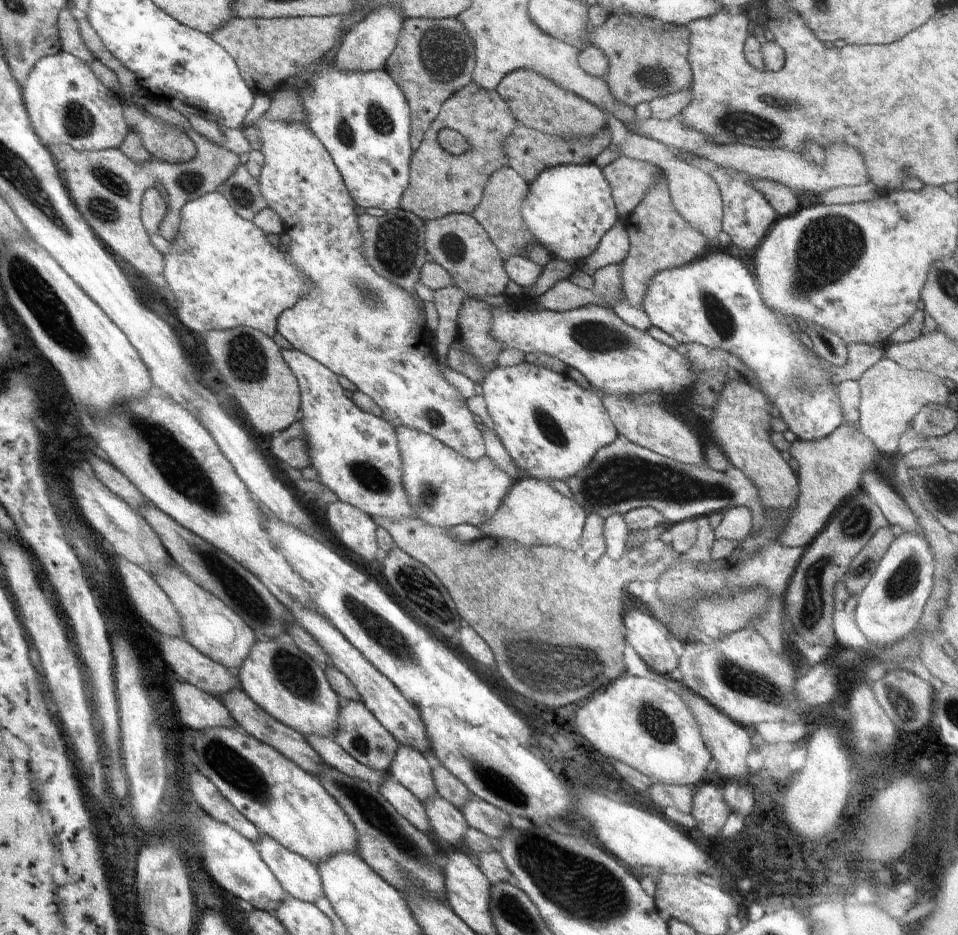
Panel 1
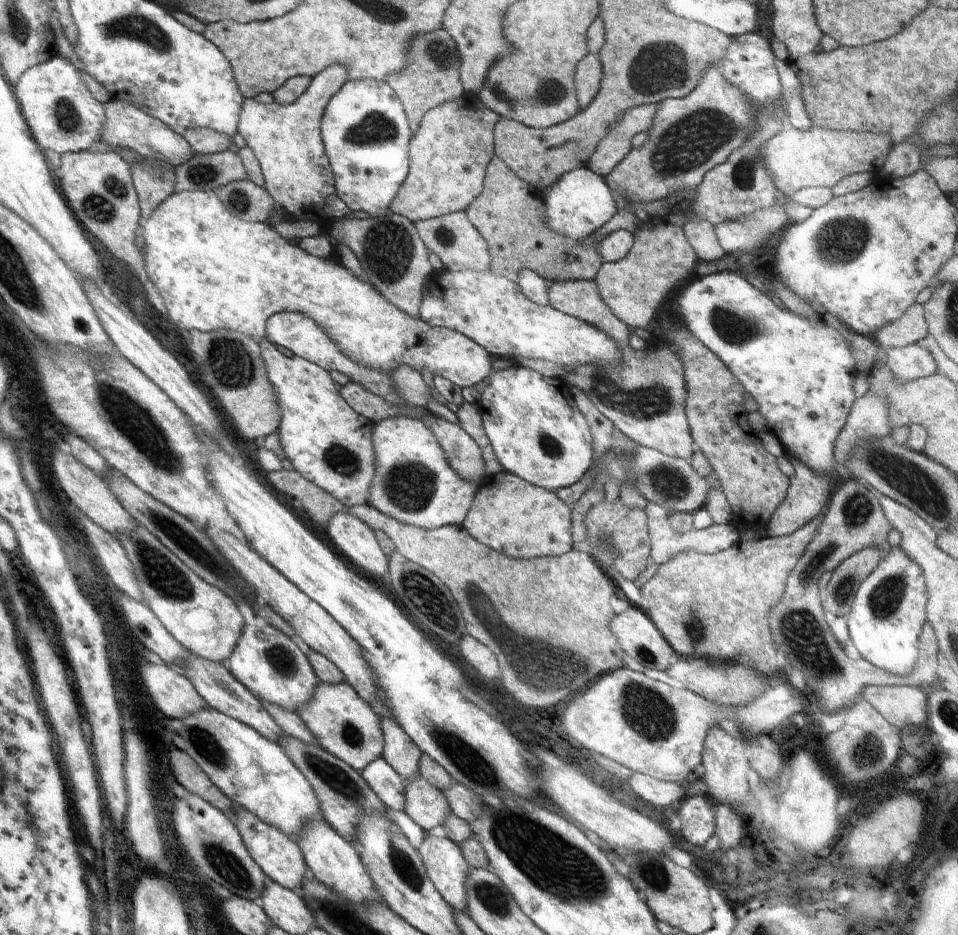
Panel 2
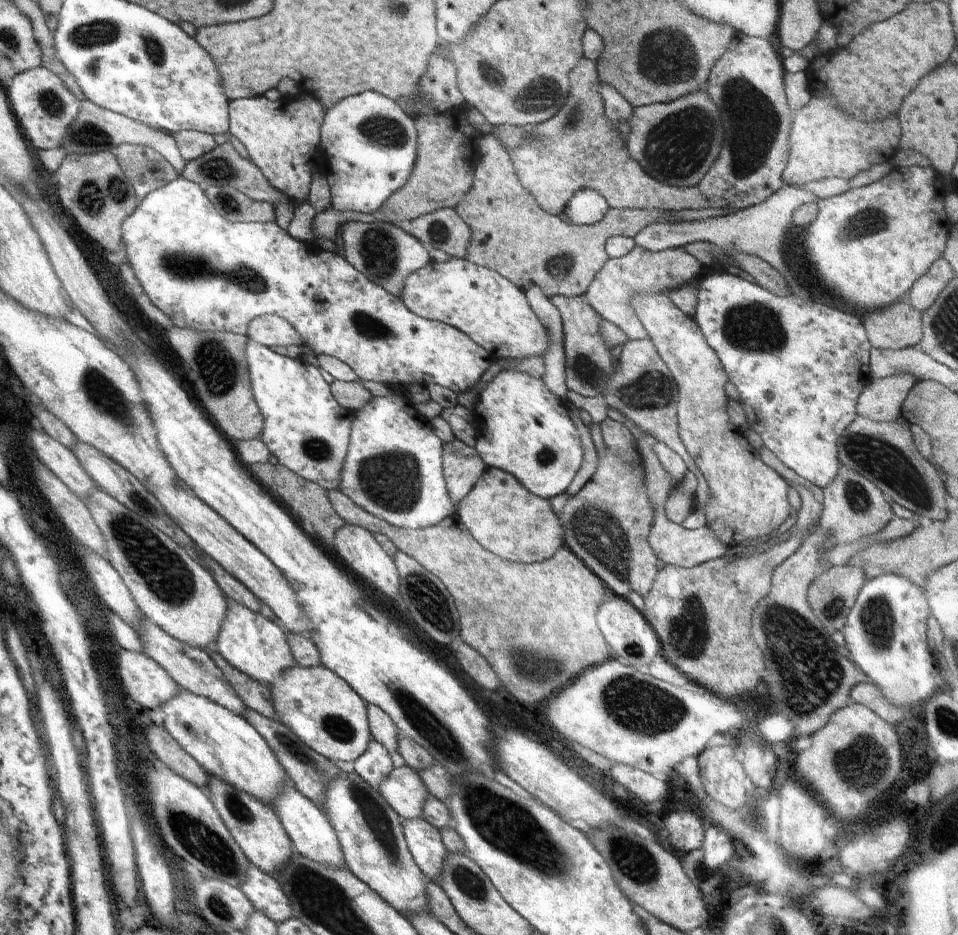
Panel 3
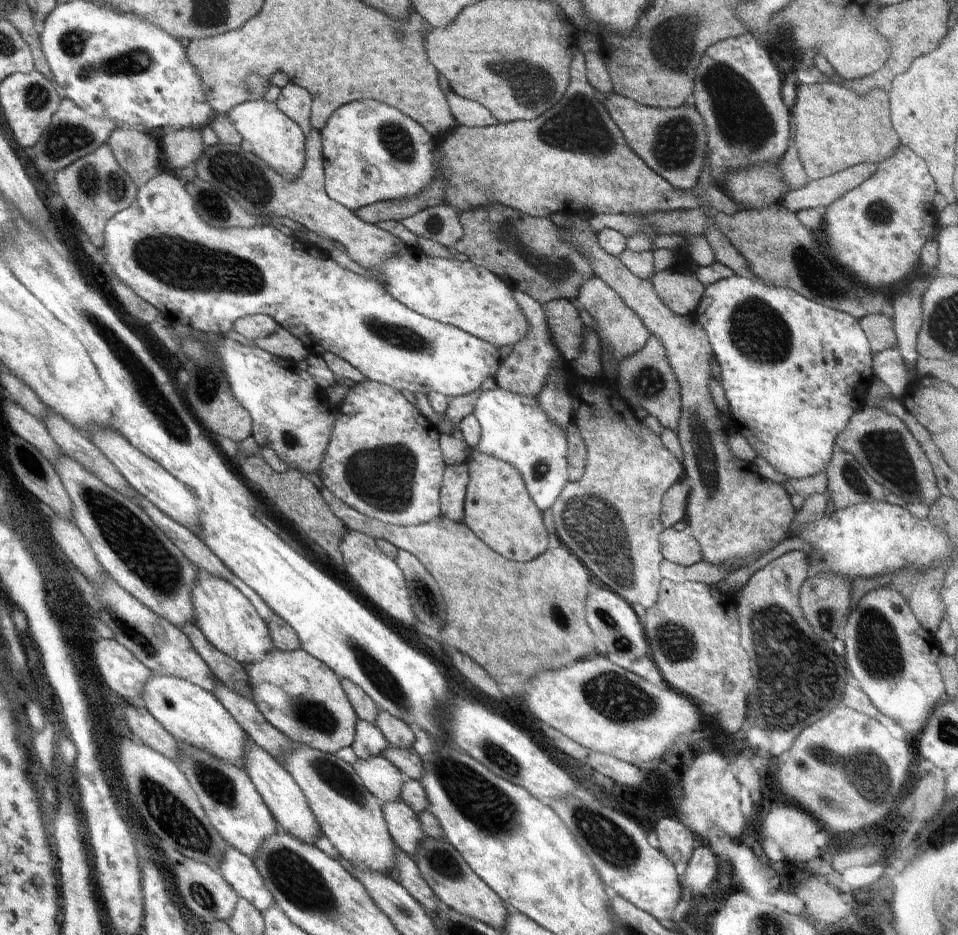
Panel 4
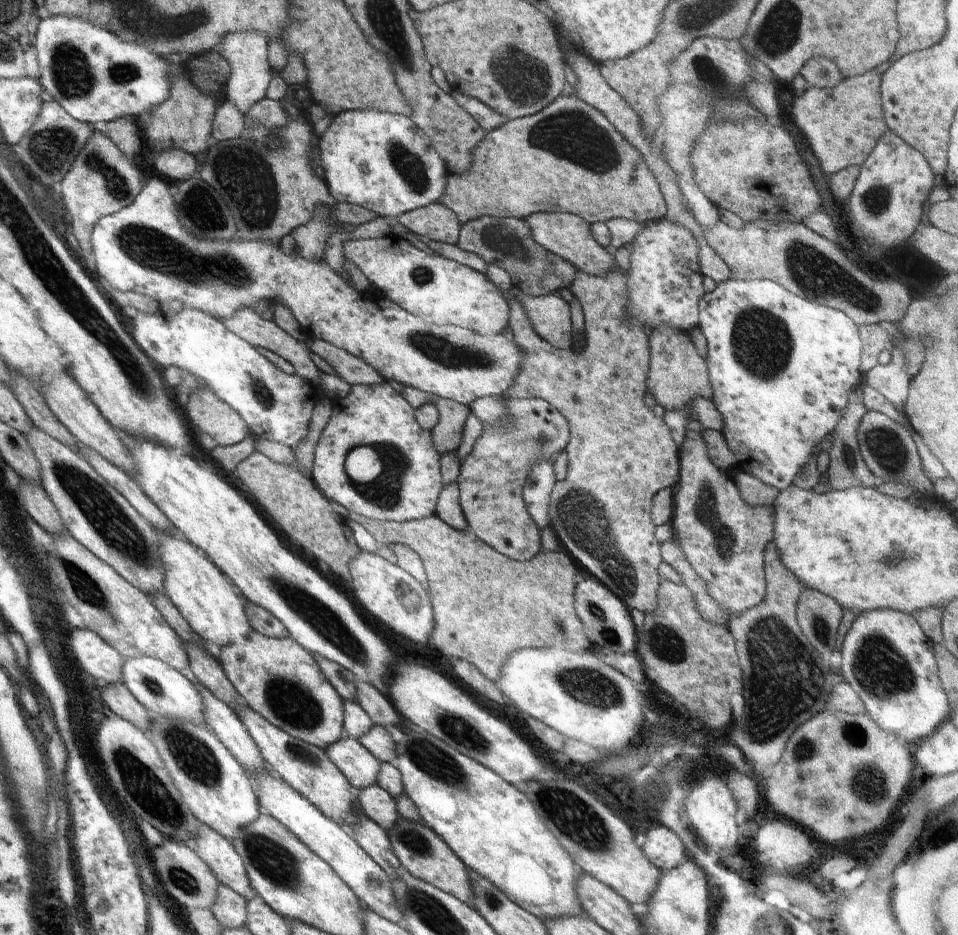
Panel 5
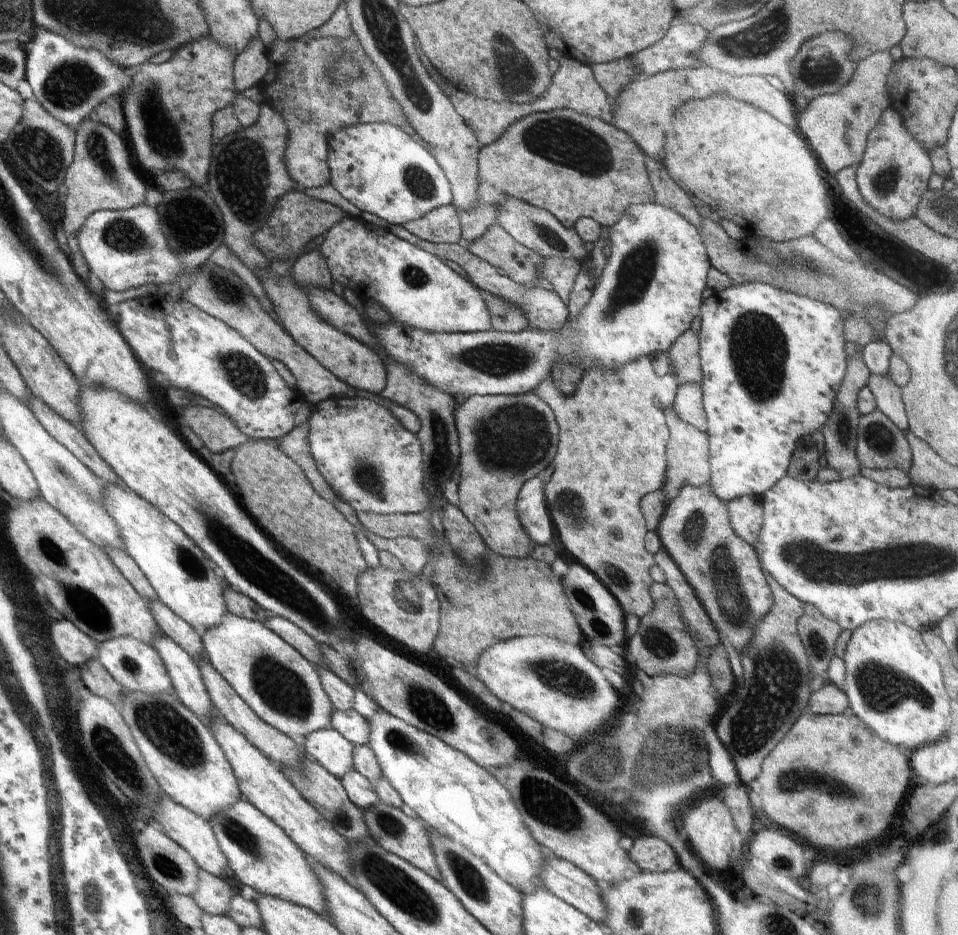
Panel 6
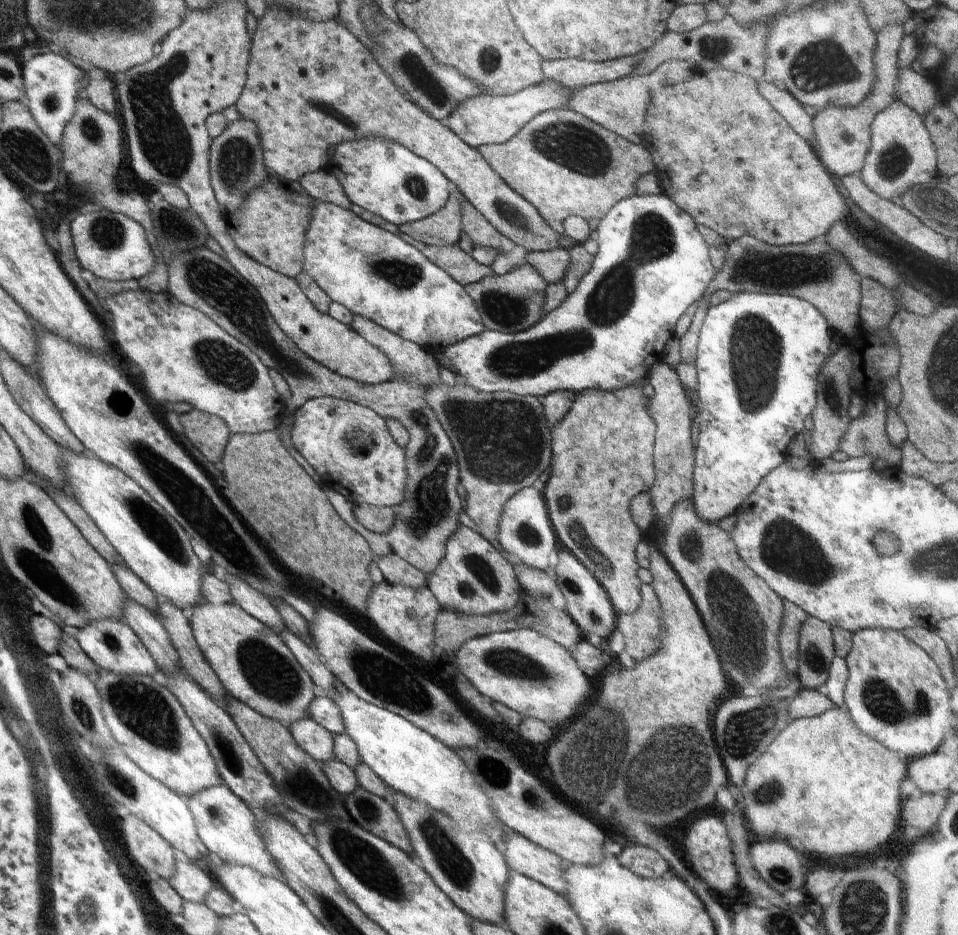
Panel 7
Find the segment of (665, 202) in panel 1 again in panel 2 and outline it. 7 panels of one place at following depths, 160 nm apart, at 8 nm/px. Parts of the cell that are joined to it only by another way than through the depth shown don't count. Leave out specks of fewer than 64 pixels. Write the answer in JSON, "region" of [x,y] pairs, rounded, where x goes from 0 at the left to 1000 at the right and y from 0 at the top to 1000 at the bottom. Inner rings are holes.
{"region":[[[696,230],[668,237],[669,241],[664,242],[661,248],[662,259],[657,271],[649,278],[629,281],[620,297],[625,308],[627,320],[630,320],[637,332],[651,347],[654,347],[656,351],[676,351],[676,347],[683,342],[683,336],[689,329],[691,321],[701,317],[704,306],[708,302],[716,299],[720,292],[724,291],[727,280],[729,280],[730,274],[718,259],[713,244],[710,241],[699,240],[692,233],[696,235]]]}

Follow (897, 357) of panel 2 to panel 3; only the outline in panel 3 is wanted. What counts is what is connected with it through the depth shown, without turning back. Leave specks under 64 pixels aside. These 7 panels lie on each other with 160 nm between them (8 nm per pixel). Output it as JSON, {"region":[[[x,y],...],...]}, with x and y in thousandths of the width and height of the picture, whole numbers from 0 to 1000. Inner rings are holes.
{"region":[[[949,398],[908,405],[896,425],[895,443],[915,452],[933,452],[956,410],[957,404]]]}

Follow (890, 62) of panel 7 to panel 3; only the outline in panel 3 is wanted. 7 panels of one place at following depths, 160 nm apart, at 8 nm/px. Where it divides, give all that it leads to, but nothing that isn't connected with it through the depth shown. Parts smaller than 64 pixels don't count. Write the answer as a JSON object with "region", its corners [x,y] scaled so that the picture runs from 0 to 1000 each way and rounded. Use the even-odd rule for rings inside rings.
{"region":[[[848,104],[828,125],[823,147],[823,171],[816,187],[818,199],[837,200],[871,189],[891,190],[910,176],[932,173],[939,158],[939,149],[941,135],[935,122],[915,132],[898,130],[883,125],[872,110],[871,104]]]}

